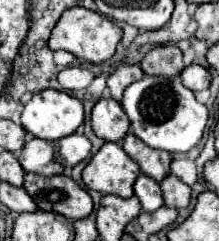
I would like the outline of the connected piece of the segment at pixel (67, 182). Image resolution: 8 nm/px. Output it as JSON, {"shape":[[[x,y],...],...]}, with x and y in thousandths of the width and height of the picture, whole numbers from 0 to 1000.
{"shape":[[[128,718],[110,734],[110,784],[192,876],[274,884],[329,917],[420,884],[420,817],[311,726],[183,734]]]}

